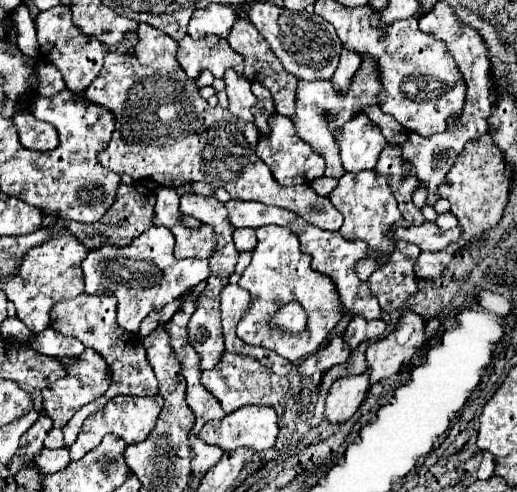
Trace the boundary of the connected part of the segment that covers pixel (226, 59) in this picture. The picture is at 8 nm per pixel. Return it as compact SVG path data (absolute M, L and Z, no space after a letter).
M190 34L180 40L178 62L188 78L196 78L202 68L210 70L216 78L222 78L226 68L230 66L234 66L238 74L242 74L244 64L242 56L238 56L238 52L234 52L224 38L206 36L202 40L194 40L190 38Z

